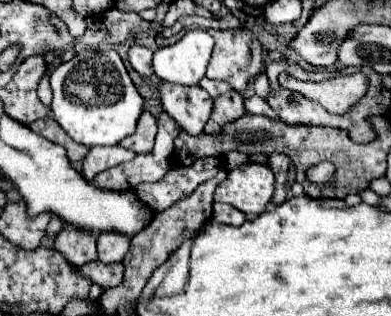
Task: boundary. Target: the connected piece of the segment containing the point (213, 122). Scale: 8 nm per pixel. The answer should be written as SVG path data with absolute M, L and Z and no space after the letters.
M228 91L228 93L214 99L212 115L210 115L204 131L218 133L224 123L236 121L244 113L246 113L246 109L244 109L244 99L240 97L240 93L238 91Z

